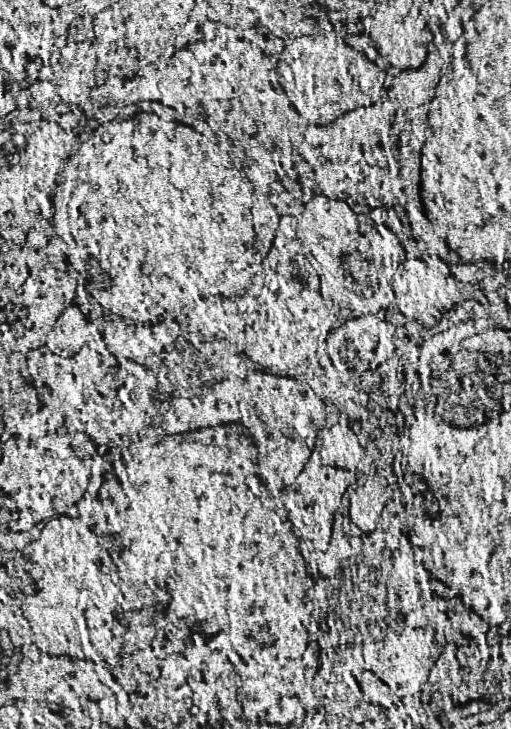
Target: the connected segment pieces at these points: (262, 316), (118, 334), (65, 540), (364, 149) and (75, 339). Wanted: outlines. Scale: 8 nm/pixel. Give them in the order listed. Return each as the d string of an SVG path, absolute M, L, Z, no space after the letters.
M292 215L280 217L276 239L268 255L254 265L254 273L248 279L242 293L230 297L222 297L222 295L204 297L196 301L188 311L188 321L194 329L198 329L204 335L212 335L216 339L230 343L237 352L246 355L258 368L274 374L286 374L306 361L314 353L314 349L328 337L328 333L334 329L338 319L338 305L320 295L314 259L304 249L304 245L296 235L298 225L300 225L298 217Z
M168 319L152 325L126 325L122 321L110 321L102 329L102 339L114 357L146 361L168 347L178 333L178 325Z
M62 515L46 523L40 537L22 551L10 551L4 557L4 571L8 575L8 587L14 601L24 611L34 635L46 647L50 655L88 659L95 663L112 659L120 651L120 637L125 629L121 624L118 608L119 591L116 585L100 569L98 539L90 528L91 519Z
M388 97L364 107L356 107L338 115L334 121L322 127L310 127L304 135L302 155L312 167L320 191L328 197L348 195L352 201L366 203L370 207L380 205L382 195L390 191L390 177L384 169L386 155L392 149L390 125L394 103Z
M68 305L56 319L52 331L46 335L48 349L60 357L72 357L88 335L88 323L76 305Z

